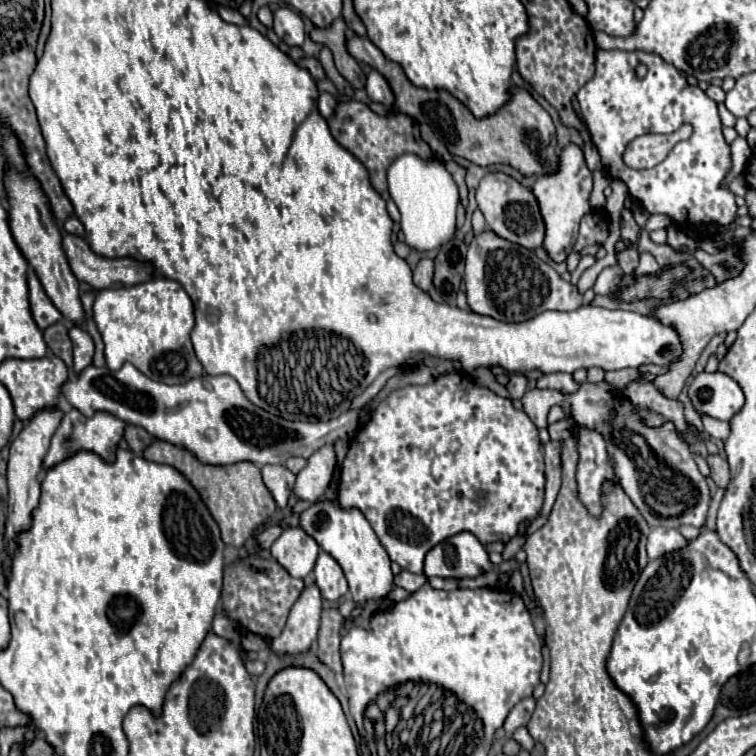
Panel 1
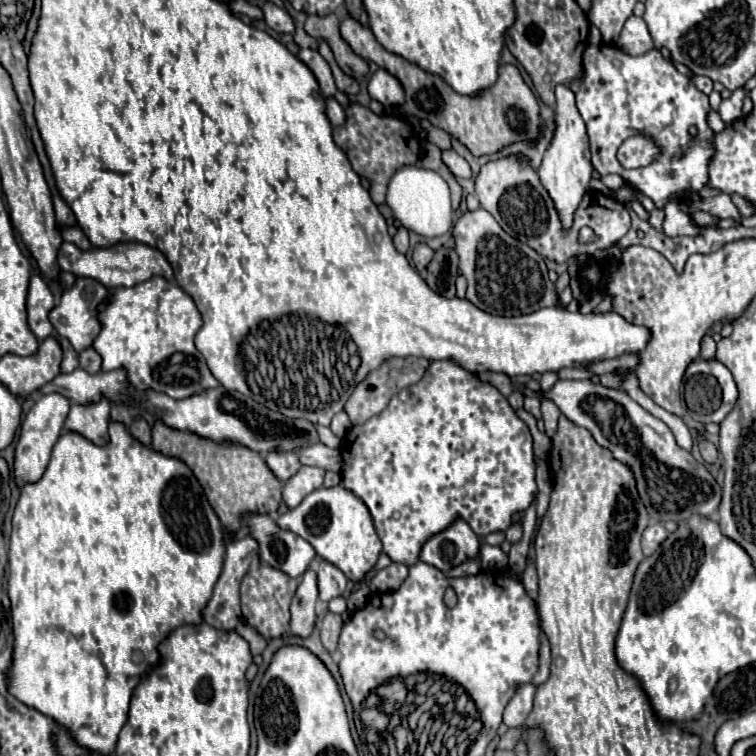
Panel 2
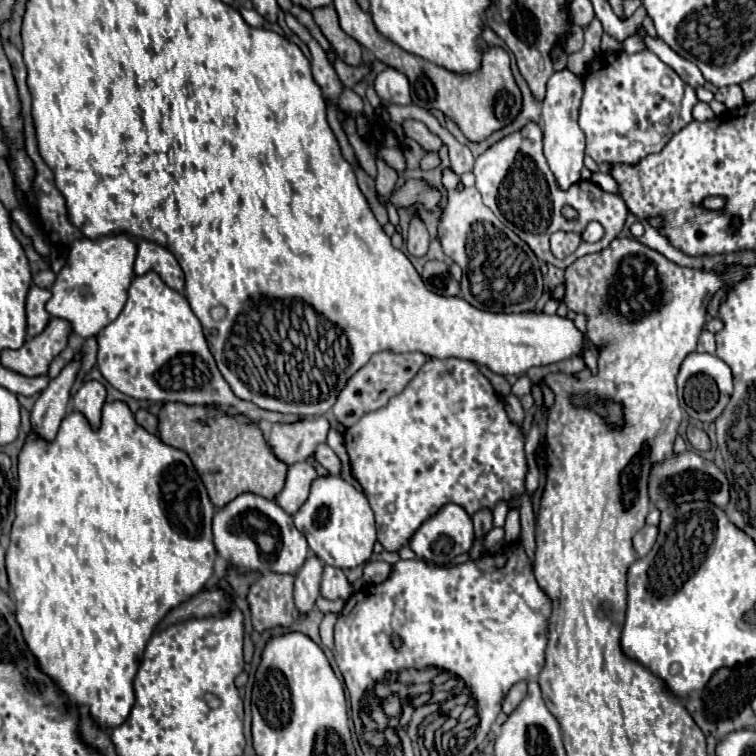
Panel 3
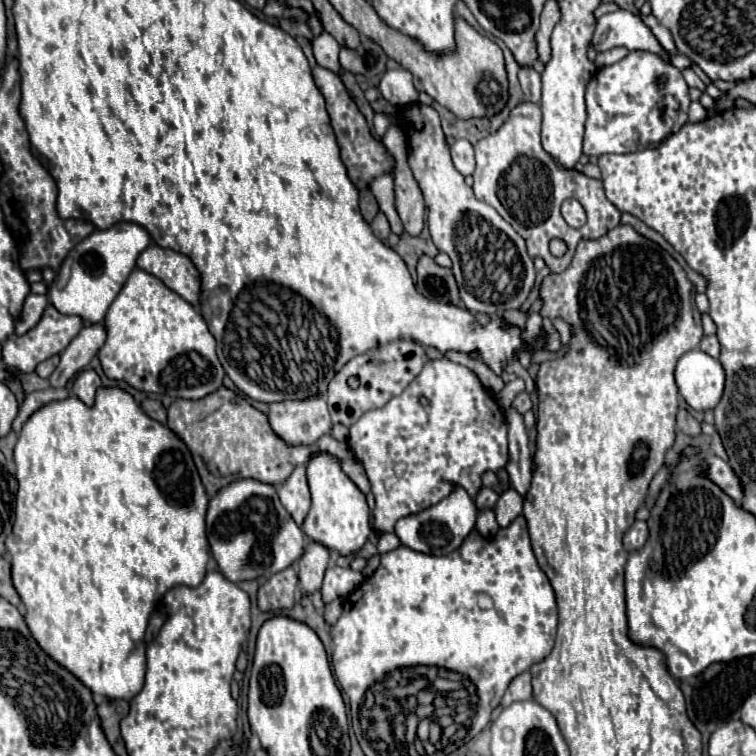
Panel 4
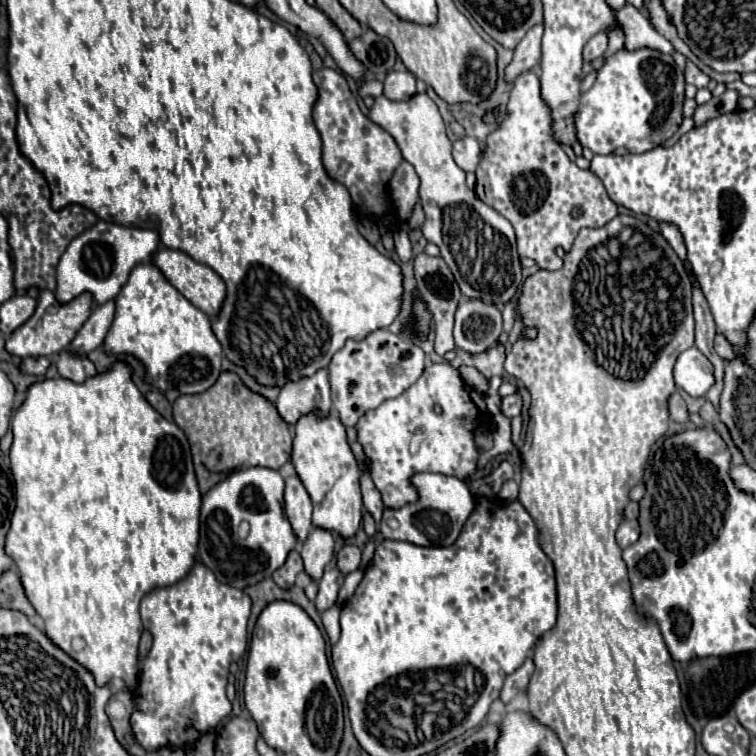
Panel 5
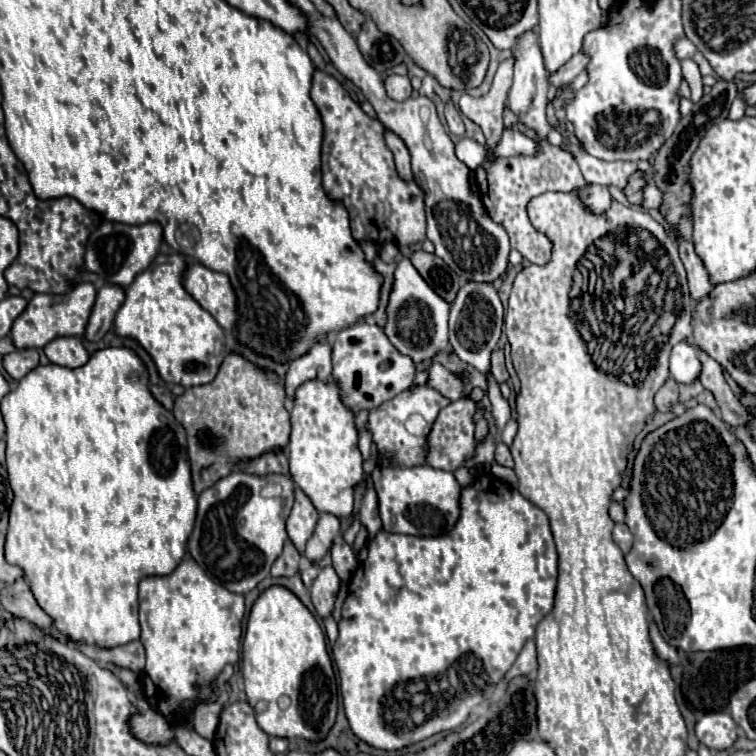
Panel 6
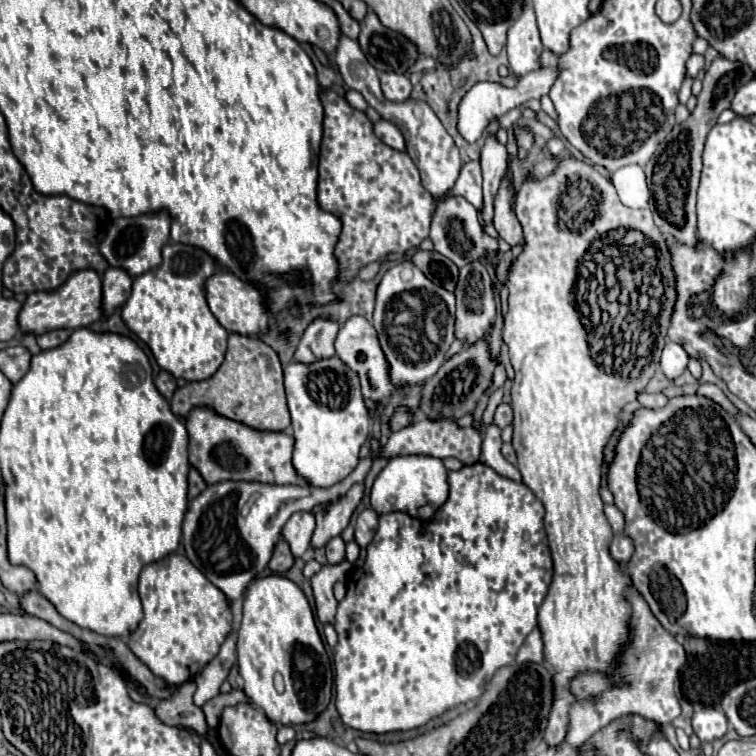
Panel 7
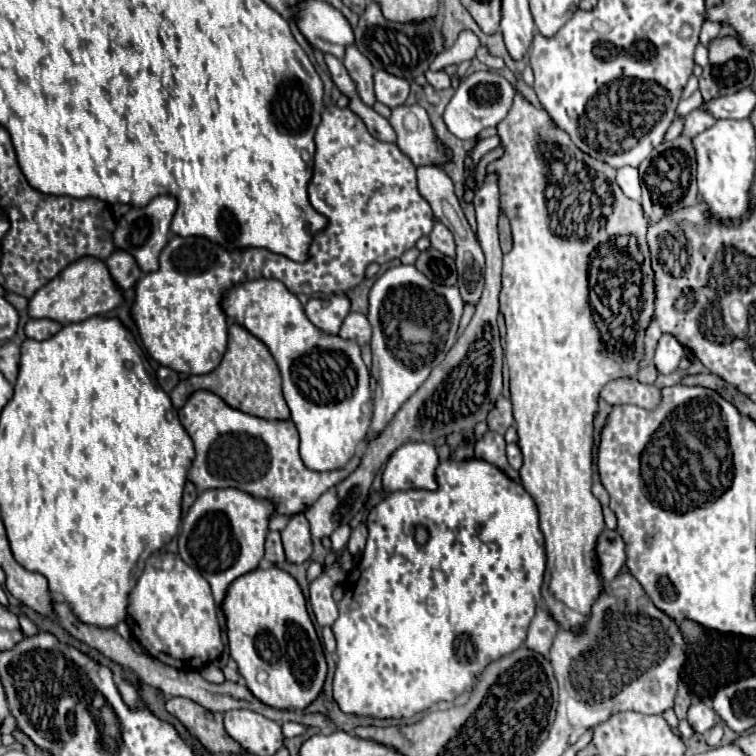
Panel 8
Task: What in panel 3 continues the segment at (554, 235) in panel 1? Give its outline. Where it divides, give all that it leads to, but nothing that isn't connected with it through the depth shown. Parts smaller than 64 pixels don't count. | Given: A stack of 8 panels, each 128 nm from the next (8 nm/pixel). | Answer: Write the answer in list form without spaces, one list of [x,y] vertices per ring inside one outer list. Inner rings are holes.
[[[568,70],[556,72],[548,80],[548,92],[542,102],[542,132],[544,132],[544,156],[560,190],[568,190],[580,180],[584,168],[584,132],[578,126],[578,108],[582,98],[582,80]]]

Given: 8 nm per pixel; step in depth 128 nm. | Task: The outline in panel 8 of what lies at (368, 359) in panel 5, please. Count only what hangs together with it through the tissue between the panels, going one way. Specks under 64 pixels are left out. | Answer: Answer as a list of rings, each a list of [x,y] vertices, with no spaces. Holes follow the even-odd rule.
[[[350,312],[344,318],[344,324],[342,324],[338,336],[344,336],[344,340],[356,340],[360,346],[364,346],[372,338],[372,326],[368,324],[368,318],[364,314]]]

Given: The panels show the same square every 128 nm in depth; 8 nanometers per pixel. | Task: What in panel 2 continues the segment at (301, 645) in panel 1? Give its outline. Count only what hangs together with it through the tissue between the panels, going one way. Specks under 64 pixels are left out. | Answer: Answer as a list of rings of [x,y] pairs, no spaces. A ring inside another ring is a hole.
[[[306,570],[302,576],[302,582],[292,598],[292,606],[290,606],[290,636],[300,636],[300,638],[308,638],[314,630],[314,622],[316,622],[316,600],[318,600],[318,586],[316,586],[316,574],[312,570]]]

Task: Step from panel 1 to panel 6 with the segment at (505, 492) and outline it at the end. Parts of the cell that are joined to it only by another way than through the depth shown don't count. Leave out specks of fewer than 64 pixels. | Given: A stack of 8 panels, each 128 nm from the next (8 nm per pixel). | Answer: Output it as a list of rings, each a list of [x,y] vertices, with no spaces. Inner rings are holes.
[[[428,382],[420,386],[412,386],[392,400],[380,404],[378,408],[372,408],[368,414],[368,430],[372,434],[372,442],[378,448],[380,456],[388,456],[390,466],[400,466],[400,468],[412,468],[412,466],[426,466],[428,458],[428,434],[410,434],[406,422],[410,420],[412,414],[420,414],[426,420],[426,428],[430,428],[440,412],[440,408],[448,406],[450,400],[442,396],[438,390],[434,390]]]

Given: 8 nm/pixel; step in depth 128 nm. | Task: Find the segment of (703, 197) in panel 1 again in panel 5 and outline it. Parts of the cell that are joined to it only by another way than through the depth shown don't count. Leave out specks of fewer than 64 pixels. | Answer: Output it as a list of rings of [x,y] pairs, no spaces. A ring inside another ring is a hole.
[[[642,48],[636,52],[618,50],[616,54],[604,60],[602,68],[598,70],[594,86],[580,98],[580,112],[576,114],[578,140],[584,148],[590,148],[594,154],[648,152],[660,146],[666,140],[668,130],[672,130],[678,118],[682,118],[682,104],[684,104],[684,72],[674,64],[670,54],[660,54],[650,48]]]

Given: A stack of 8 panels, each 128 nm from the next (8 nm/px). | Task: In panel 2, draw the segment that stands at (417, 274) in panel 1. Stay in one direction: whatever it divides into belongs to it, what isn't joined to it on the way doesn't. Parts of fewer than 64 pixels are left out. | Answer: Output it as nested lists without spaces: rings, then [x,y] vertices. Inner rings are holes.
[[[418,244],[418,246],[414,248],[414,256],[412,256],[416,270],[418,270],[418,272],[424,272],[426,266],[430,264],[432,256],[434,256],[434,252],[432,252],[426,244]]]

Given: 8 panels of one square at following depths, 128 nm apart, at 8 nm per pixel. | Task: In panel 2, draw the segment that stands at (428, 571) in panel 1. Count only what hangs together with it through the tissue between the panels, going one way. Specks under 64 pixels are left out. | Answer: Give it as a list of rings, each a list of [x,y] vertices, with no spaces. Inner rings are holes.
[[[456,520],[444,532],[432,536],[422,552],[420,560],[448,572],[454,566],[460,566],[468,558],[476,558],[480,552],[480,540],[464,520]]]

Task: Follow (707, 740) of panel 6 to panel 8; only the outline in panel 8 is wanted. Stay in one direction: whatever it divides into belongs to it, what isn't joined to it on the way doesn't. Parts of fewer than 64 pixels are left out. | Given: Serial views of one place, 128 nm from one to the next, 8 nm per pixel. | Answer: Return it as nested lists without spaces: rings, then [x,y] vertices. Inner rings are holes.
[[[694,704],[688,710],[688,722],[694,728],[694,732],[704,734],[718,722],[718,716],[716,716],[714,708],[710,708],[706,704]]]

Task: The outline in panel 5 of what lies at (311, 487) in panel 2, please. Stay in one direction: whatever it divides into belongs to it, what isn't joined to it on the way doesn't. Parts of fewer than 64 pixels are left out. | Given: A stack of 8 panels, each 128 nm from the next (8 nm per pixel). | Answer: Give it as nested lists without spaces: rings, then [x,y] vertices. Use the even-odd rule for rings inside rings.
[[[296,474],[286,478],[284,510],[294,528],[298,542],[304,542],[312,530],[312,500],[310,500],[302,480]]]

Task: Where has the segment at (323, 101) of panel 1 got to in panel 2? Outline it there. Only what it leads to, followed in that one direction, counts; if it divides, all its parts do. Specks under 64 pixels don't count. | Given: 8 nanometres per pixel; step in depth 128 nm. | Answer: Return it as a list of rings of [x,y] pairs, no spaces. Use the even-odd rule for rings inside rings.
[[[326,98],[326,118],[330,120],[332,126],[344,124],[344,110],[336,98]]]

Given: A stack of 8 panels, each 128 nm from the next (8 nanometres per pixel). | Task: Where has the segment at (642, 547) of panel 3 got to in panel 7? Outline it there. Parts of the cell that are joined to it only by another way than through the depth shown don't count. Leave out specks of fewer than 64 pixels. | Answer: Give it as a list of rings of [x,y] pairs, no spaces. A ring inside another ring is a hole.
[[[616,534],[614,540],[612,540],[612,544],[610,544],[610,554],[612,554],[618,562],[626,564],[626,562],[630,560],[632,552],[634,552],[632,538],[626,536],[626,534]]]

